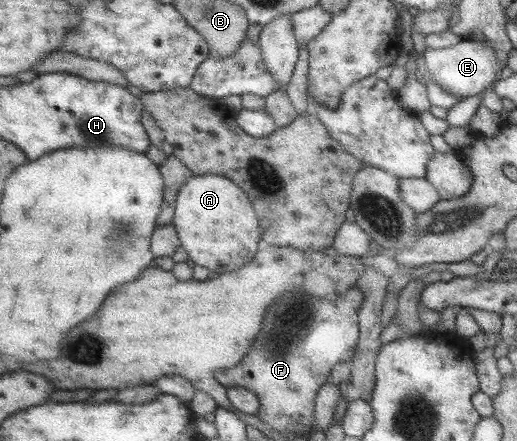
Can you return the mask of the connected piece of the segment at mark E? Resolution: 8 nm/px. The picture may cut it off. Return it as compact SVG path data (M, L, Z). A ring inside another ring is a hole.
M467 39L445 49L427 48L424 57L427 61L427 69L431 79L435 79L443 89L447 89L451 95L457 97L457 101L477 97L481 91L489 86L497 72L495 53L488 43L480 44Z

